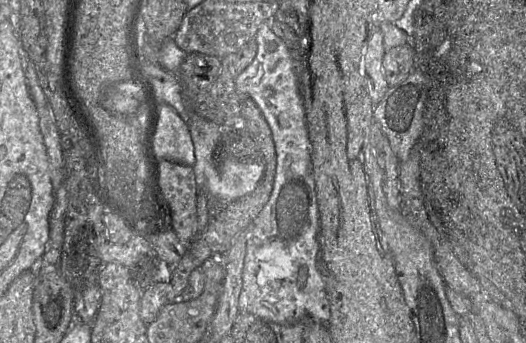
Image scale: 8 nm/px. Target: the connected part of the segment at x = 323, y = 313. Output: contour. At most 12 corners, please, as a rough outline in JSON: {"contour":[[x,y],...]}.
{"contour":[[261,24],[235,78],[276,172],[249,226],[239,309],[331,313],[294,55]]}

